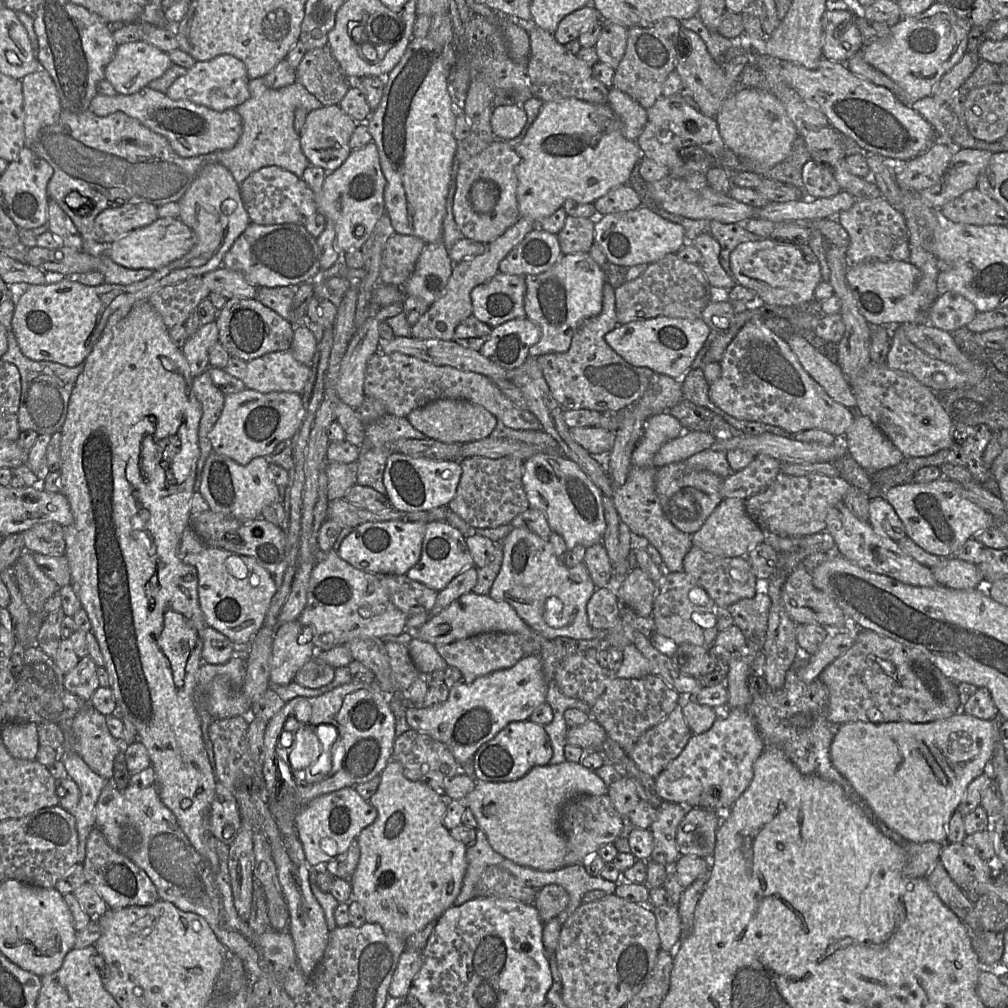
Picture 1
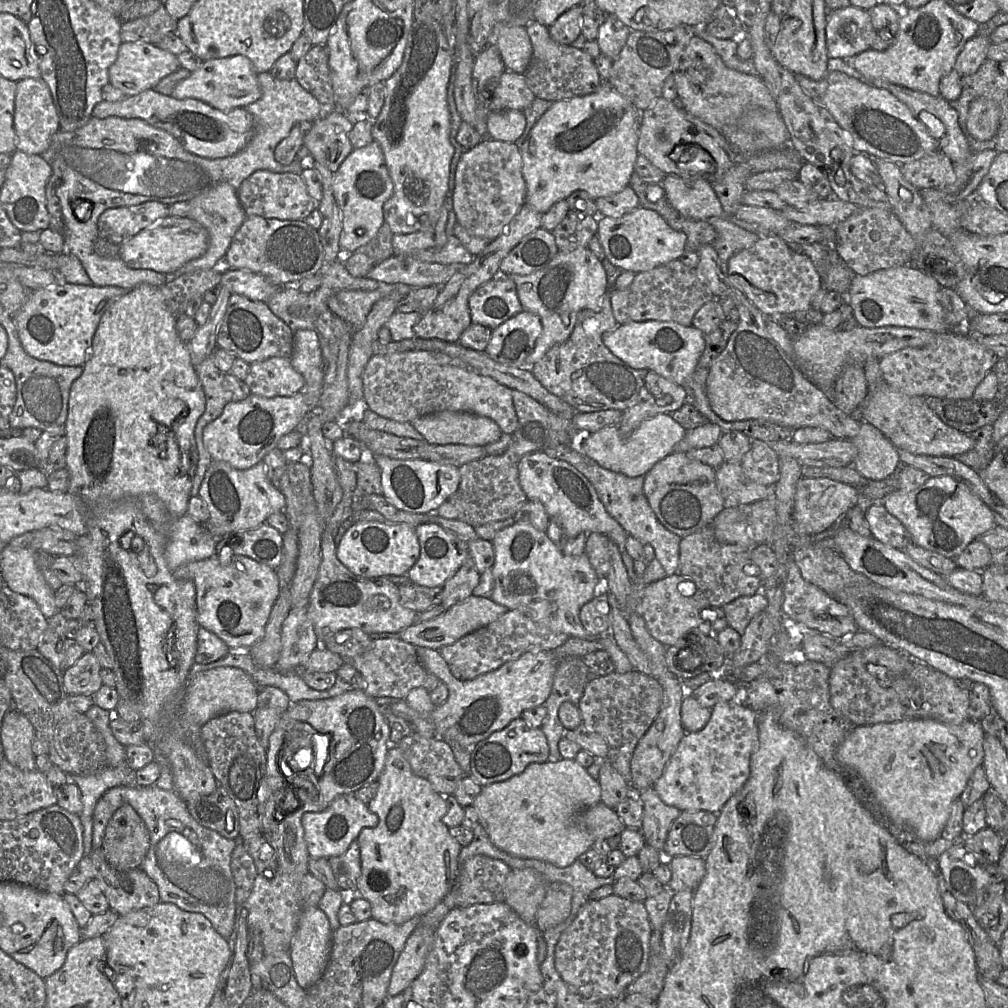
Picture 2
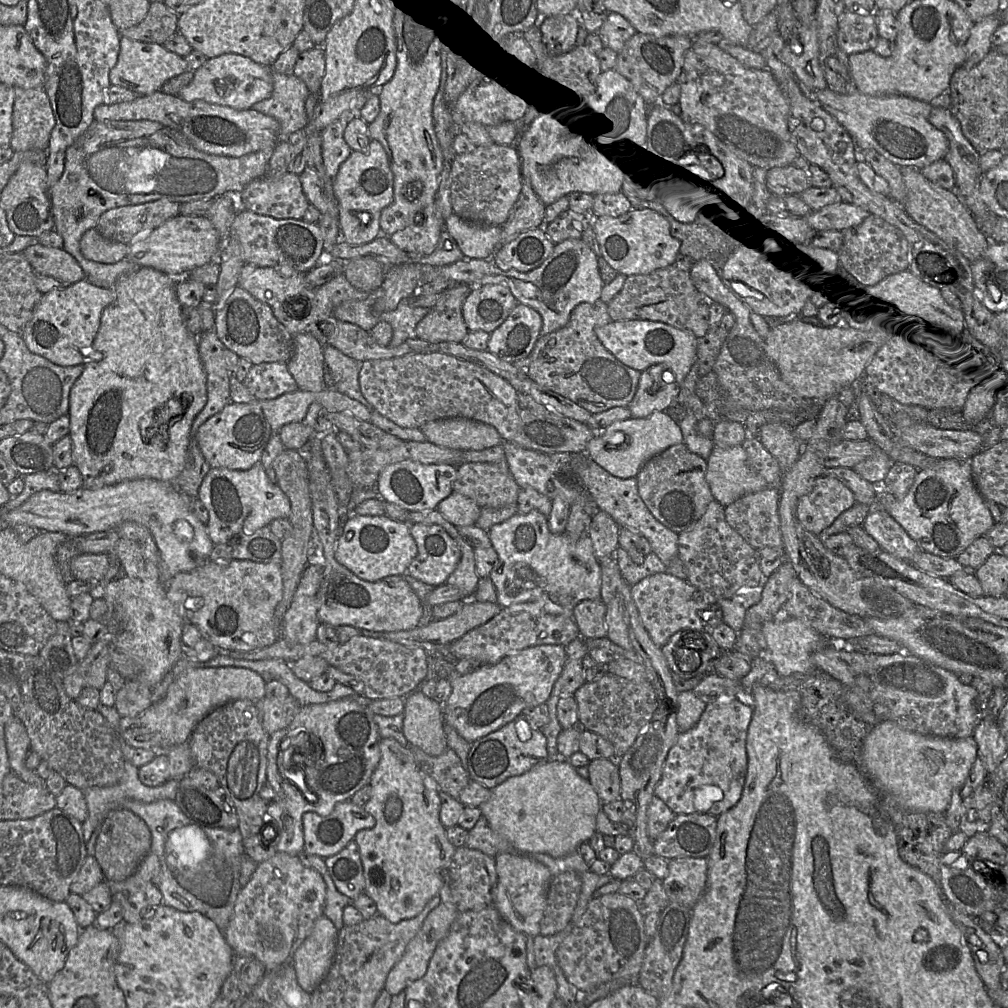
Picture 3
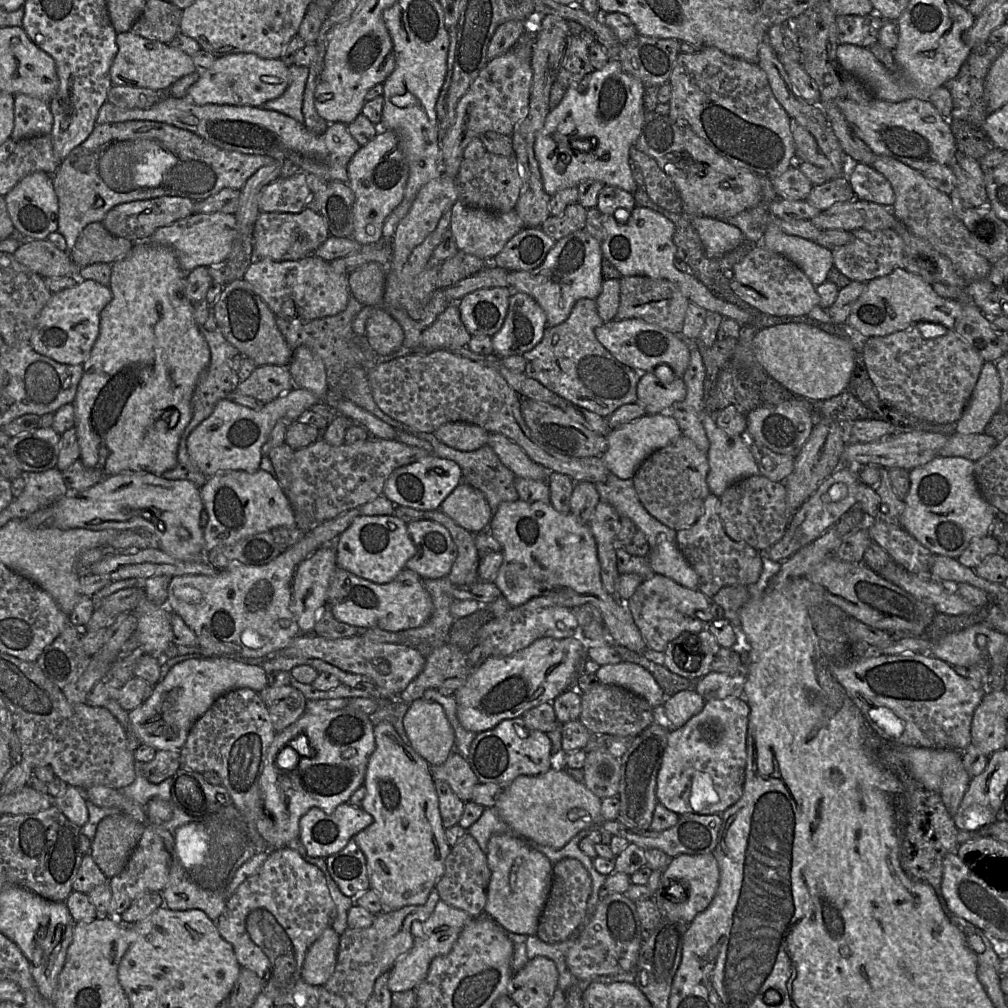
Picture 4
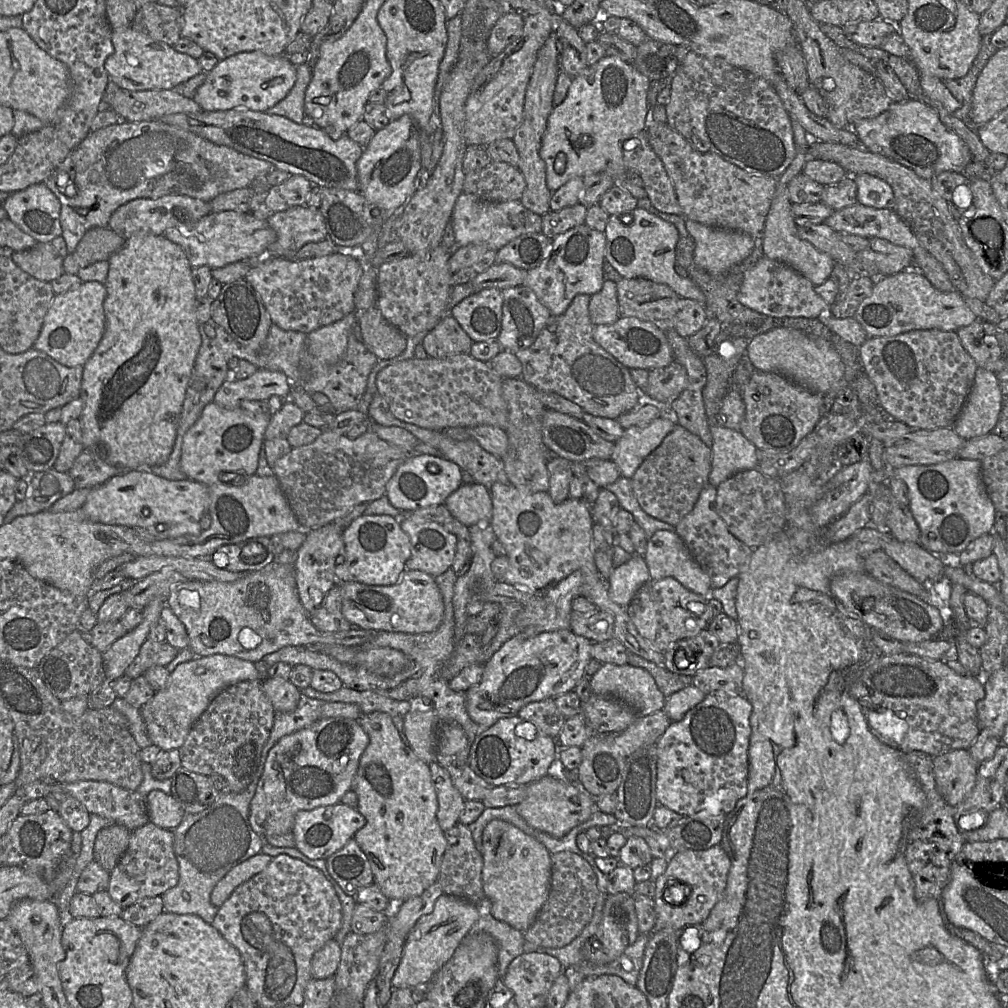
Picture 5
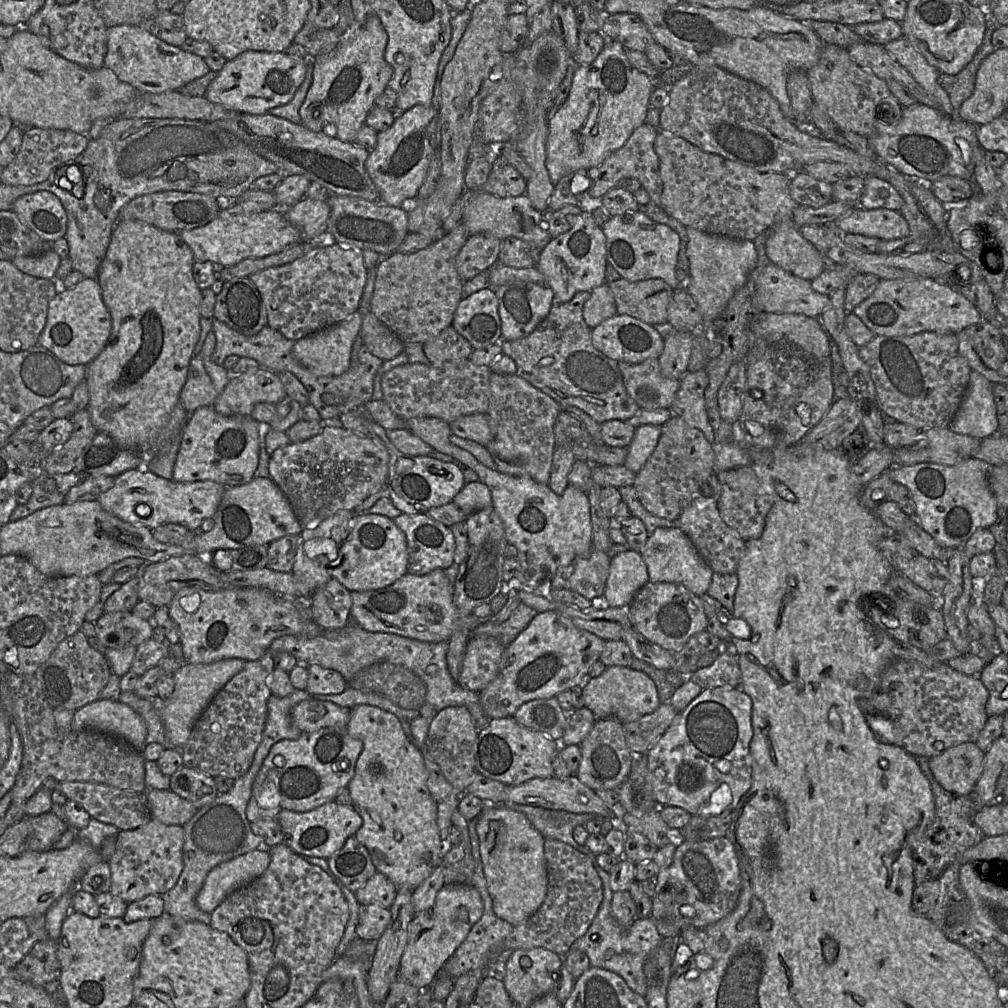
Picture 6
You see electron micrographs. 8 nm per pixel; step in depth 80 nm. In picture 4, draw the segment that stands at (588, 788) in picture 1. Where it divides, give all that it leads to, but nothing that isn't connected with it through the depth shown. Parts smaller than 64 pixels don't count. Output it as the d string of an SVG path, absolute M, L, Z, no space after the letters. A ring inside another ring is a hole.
M550 768L535 776L520 775L503 786L495 808L519 838L560 849L580 831L601 824L601 802L584 783L577 782L563 769Z

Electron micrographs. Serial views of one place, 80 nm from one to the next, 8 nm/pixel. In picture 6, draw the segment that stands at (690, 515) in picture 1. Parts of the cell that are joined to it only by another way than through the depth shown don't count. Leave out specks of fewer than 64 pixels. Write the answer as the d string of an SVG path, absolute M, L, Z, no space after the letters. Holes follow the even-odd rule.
M672 416L661 427L661 435L652 454L636 474L634 488L650 513L677 521L698 493L700 485L714 472L713 445L702 431L689 426L680 416Z

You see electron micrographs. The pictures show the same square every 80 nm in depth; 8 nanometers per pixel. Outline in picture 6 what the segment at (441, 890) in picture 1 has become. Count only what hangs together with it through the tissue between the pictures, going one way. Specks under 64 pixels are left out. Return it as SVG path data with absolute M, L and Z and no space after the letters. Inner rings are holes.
M358 705L352 708L346 729L352 737L363 742L355 775L347 786L353 800L352 807L363 819L354 837L368 850L377 872L387 876L397 888L414 891L441 865L447 847L440 838L437 805L427 785L428 772L422 752L407 738L397 716L375 706Z

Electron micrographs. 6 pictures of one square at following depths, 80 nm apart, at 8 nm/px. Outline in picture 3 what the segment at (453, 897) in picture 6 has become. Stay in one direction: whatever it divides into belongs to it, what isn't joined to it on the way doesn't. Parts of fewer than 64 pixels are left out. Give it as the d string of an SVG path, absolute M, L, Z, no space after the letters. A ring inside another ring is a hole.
M441 902L428 914L387 976L384 989L391 996L405 991L411 983L426 974L437 945L448 934L458 913L453 906Z

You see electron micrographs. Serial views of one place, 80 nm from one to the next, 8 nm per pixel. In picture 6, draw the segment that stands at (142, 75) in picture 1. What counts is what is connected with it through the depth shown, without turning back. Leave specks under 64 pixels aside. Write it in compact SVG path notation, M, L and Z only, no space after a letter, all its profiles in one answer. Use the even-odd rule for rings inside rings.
M118 25L107 29L104 66L111 69L120 81L133 86L140 93L180 90L210 71L204 58L162 41L138 25Z

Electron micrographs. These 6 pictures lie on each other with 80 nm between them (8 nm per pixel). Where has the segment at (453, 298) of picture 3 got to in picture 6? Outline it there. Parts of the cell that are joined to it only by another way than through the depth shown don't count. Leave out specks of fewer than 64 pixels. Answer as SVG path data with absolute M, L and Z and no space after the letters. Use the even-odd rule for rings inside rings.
M452 325L442 330L437 336L424 342L422 346L429 364L433 365L470 359L473 351L471 344Z

